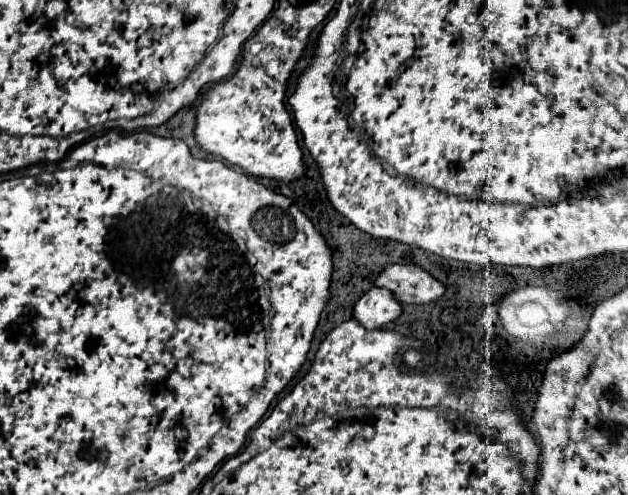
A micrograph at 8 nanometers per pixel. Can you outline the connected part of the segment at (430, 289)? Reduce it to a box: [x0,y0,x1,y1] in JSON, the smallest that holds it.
[374,265,444,305]

